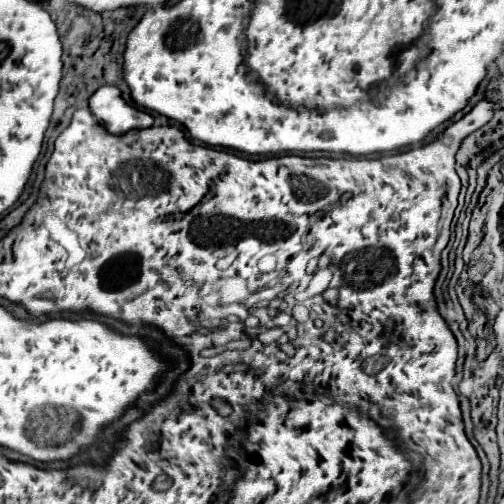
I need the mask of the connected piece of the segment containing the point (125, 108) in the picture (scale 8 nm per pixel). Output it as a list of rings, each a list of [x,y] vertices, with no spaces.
[[[116,86],[98,88],[90,98],[90,110],[110,134],[126,134],[154,124],[154,116],[128,104]]]

